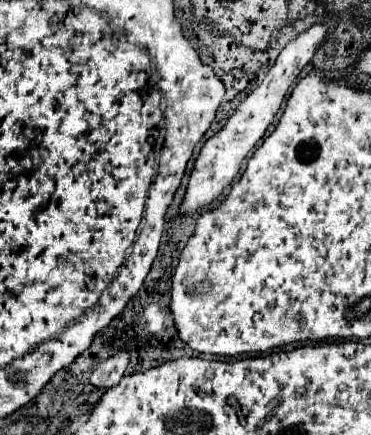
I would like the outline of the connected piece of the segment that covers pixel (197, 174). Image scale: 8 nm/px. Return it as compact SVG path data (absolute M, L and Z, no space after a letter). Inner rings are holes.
M313 25L309 27L305 33L301 33L295 41L291 41L277 57L277 61L271 65L271 69L267 71L263 83L259 87L255 87L237 107L237 111L227 119L227 123L223 125L223 129L219 129L211 139L205 141L205 145L201 147L197 159L195 159L195 167L191 171L189 177L189 185L185 189L185 197L179 205L179 215L187 217L193 213L199 213L201 209L213 205L223 191L229 187L229 183L237 177L243 159L249 155L249 151L263 139L267 127L273 123L281 101L285 99L289 87L293 85L293 81L299 77L299 73L303 71L303 67L311 61L313 53L317 51L319 43L323 41L327 29L323 25Z

